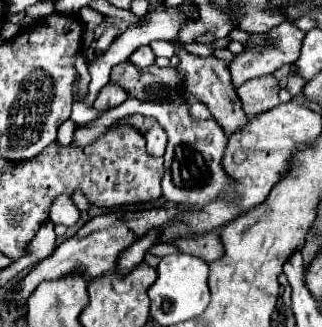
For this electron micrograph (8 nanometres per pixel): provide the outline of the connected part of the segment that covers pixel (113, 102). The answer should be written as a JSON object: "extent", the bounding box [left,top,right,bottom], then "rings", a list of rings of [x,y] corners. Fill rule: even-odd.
{"extent":[93,82,127,110],"rings":[[[109,82],[109,84],[105,84],[105,86],[101,88],[101,92],[97,94],[97,100],[95,100],[93,108],[97,108],[97,110],[109,110],[109,108],[119,106],[119,104],[125,102],[125,100],[127,100],[127,92],[125,92],[121,86]]]}

